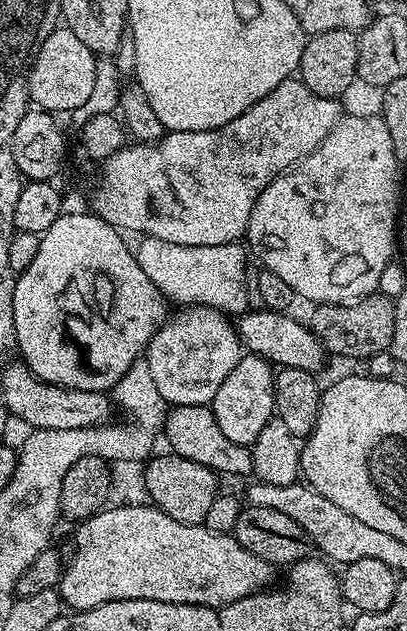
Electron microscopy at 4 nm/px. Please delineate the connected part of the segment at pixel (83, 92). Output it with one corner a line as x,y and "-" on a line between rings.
58,27
47,35
41,44
41,50
33,58
33,67
29,71
29,99
37,101
36,108
54,115
68,114
77,108
85,107
91,91
95,88
96,63
98,58
73,34
68,27

